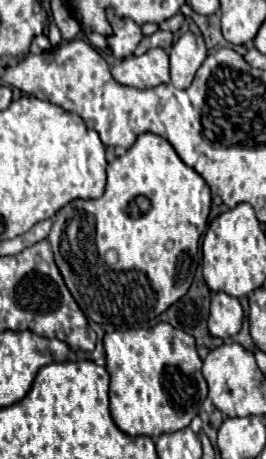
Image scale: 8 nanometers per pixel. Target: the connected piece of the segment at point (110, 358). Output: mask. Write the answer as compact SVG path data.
M160 322L150 330L132 328L124 332L112 332L104 336L104 350L106 370L110 374L110 412L116 426L124 434L150 436L156 440L162 434L188 428L190 422L200 414L200 404L204 404L208 396L208 384L202 376L202 360L196 352L194 338L188 332L176 330L166 322Z

